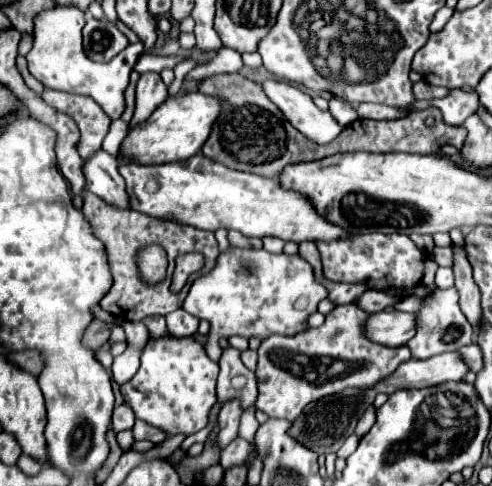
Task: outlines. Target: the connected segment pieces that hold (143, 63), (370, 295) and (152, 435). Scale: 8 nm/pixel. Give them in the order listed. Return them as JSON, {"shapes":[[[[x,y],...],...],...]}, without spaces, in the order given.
{"shapes":[[[[142,55],[136,63],[136,71],[138,73],[148,73],[148,71],[156,71],[160,73],[164,67],[174,67],[178,61],[182,61],[182,57],[160,57],[160,55]]],[[[368,289],[356,303],[360,303],[360,307],[364,307],[364,311],[368,311],[368,313],[380,313],[386,307],[394,307],[398,301],[400,301],[398,295],[390,295],[390,293],[384,293],[384,291]]],[[[136,421],[134,427],[132,427],[132,433],[134,433],[134,439],[136,439],[136,441],[148,439],[148,441],[152,441],[152,443],[160,443],[160,441],[166,439],[166,433],[164,433],[164,431],[156,429],[156,427],[152,427],[152,425],[144,423],[144,421]]]]}

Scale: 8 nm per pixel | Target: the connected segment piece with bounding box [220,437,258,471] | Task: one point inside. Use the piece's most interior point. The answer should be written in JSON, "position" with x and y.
{"position":[237,453]}

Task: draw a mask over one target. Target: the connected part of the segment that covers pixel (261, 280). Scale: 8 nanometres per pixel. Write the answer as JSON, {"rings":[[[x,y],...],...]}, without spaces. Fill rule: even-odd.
{"rings":[[[230,245],[218,255],[214,269],[192,283],[182,307],[194,317],[210,321],[212,327],[204,349],[218,362],[222,355],[219,346],[222,337],[240,335],[264,341],[270,335],[296,335],[308,329],[308,317],[318,311],[318,303],[326,297],[326,287],[316,281],[312,265],[300,255],[276,255],[264,247],[242,249]]]}

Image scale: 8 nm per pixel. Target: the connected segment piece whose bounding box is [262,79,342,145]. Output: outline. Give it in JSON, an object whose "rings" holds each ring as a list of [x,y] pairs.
{"rings":[[[266,79],[262,87],[268,99],[292,123],[292,127],[298,129],[310,141],[322,145],[336,139],[336,135],[340,135],[342,127],[334,121],[334,117],[328,111],[320,111],[314,105],[312,97],[302,89],[276,79]]]}

